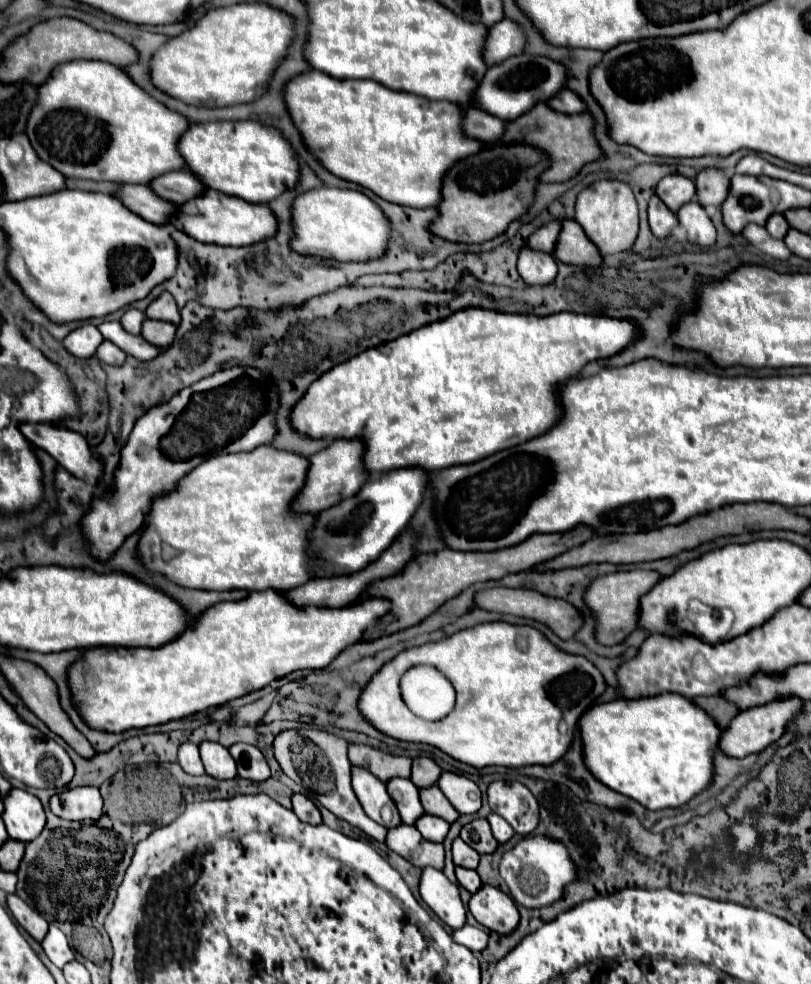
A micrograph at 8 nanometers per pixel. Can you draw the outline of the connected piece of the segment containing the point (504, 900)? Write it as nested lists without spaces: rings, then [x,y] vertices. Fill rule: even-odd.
[[[483,886],[477,894],[473,894],[469,910],[481,926],[503,936],[511,934],[519,924],[515,902],[493,886]]]

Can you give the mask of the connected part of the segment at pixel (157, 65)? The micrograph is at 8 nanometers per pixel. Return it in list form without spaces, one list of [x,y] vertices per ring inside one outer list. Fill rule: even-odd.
[[[255,2],[255,4],[235,4],[229,8],[211,8],[203,18],[195,22],[193,28],[181,32],[175,38],[169,38],[157,52],[153,52],[149,66],[151,84],[157,90],[165,92],[167,96],[173,96],[193,106],[215,108],[215,106],[233,106],[251,102],[265,92],[273,70],[287,52],[291,36],[293,36],[291,16],[267,4]]]

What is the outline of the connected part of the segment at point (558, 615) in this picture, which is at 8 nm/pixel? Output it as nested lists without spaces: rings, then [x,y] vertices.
[[[489,588],[489,590],[481,590],[473,594],[473,604],[481,610],[489,610],[489,612],[501,612],[501,614],[513,614],[519,618],[531,618],[535,622],[543,622],[547,628],[551,628],[561,640],[571,640],[573,634],[581,628],[583,618],[581,614],[565,600],[557,600],[557,598],[549,598],[543,596],[535,590],[511,590],[511,588]]]

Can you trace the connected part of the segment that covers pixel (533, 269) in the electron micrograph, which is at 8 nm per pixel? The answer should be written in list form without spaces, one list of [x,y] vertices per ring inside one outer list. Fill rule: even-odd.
[[[523,246],[523,252],[519,252],[517,270],[527,284],[551,284],[557,276],[557,262],[547,252],[537,252]]]

